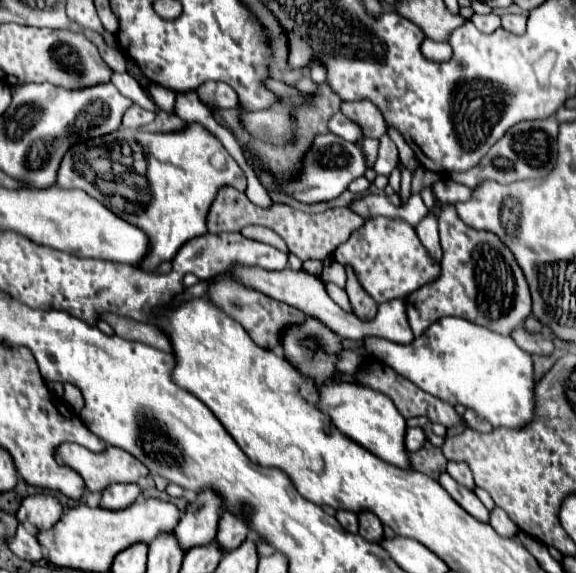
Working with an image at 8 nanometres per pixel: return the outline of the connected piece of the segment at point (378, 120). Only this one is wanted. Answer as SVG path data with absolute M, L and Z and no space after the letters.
M360 100L360 102L344 102L342 114L362 126L366 138L380 138L386 134L386 122L380 110L376 110L374 102Z

